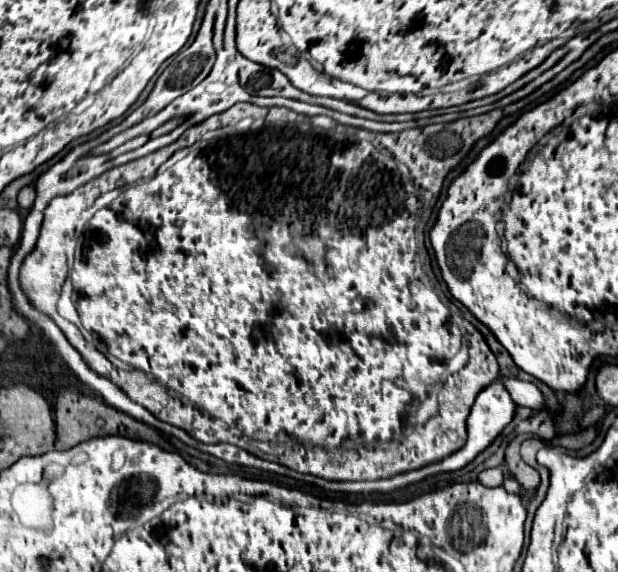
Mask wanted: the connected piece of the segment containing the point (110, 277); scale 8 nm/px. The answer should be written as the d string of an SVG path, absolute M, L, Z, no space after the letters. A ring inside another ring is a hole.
M237 104L237 106L233 106L231 112L233 112L233 120L231 120L231 130L227 132L227 136L221 132L207 132L207 136L203 136L203 140L197 142L201 136L199 126L189 128L183 132L183 136L177 142L173 142L165 148L159 148L143 158L137 158L129 164L115 166L115 168L107 170L105 174L97 176L95 180L89 180L81 188L75 188L71 194L57 196L55 200L51 200L51 204L47 206L47 212L45 212L41 236L37 240L39 246L35 246L35 250L25 258L23 268L21 268L23 292L27 294L31 304L41 308L41 312L47 312L47 316L51 316L59 324L59 328L63 330L67 340L79 350L79 354L87 360L87 364L91 364L91 368L95 368L95 372L99 372L101 376L107 376L111 382L115 382L119 388L123 388L123 392L127 392L131 398L135 398L135 402L147 406L159 420L169 422L179 428L185 428L185 432L195 436L199 442L207 442L207 444L231 442L231 444L241 446L243 450L247 450L255 456L261 456L269 462L279 462L279 458L283 458L283 454L291 456L291 452L293 452L293 462L287 462L287 464L291 464L293 470L295 470L295 464L299 464L299 458L303 456L303 452L297 452L297 450L303 448L307 452L307 456L303 456L303 472L325 478L325 480L379 480L383 476L395 476L395 472L407 472L409 468L421 468L423 464L431 464L435 460L447 458L451 452L459 450L465 444L465 440L467 440L465 416L469 416L469 410L471 410L475 396L485 386L489 386L493 380L499 378L499 364L497 364L493 352L489 350L487 342L477 334L477 342L469 344L469 358L467 358L465 366L459 372L451 374L445 380L443 390L439 392L437 426L433 426L433 420L429 420L425 424L415 426L415 430L411 434L407 434L407 436L403 434L403 428L415 424L413 406L421 398L429 396L429 392L437 384L439 376L445 372L445 364L449 364L449 360L461 348L461 332L459 332L457 324L453 322L449 308L435 294L435 288L433 288L429 276L423 272L423 264L419 260L417 240L415 240L419 196L413 196L405 190L405 182L403 182L405 174L403 174L403 168L399 166L399 162L403 162L409 168L415 184L419 184L421 188L439 196L443 180L449 174L449 170L455 168L467 156L467 152L471 150L475 140L489 134L505 114L515 112L513 104L507 106L505 110L491 110L487 114L459 118L449 124L431 124L431 126L413 128L413 130L387 134L387 136L373 134L373 132L367 132L361 128L351 128L351 126L347 128L347 126L339 126L339 124L335 124L335 128L330 130L331 118L318 116L318 125L316 125L311 121L313 118L291 112L287 108L259 108L253 104ZM193 142L197 142L197 144L191 148L191 152L185 158L180 158L178 151L181 148L191 146ZM86 227L87 246L83 248L83 254L76 256L70 271L73 288L64 288L63 282L68 277L69 269L65 250L69 248L69 244L73 244L73 240L78 241ZM113 256L121 256L123 260L121 262L113 260ZM85 332L93 332L96 348L83 338ZM102 338L107 342L107 348L115 358L119 358L125 366L135 368L139 372L121 370L115 364L111 364L109 358L105 356ZM443 416L447 420L451 418L451 422L445 422L445 426L441 422ZM455 416L459 418L457 424L453 422ZM449 430L457 432L457 440L447 438Z

